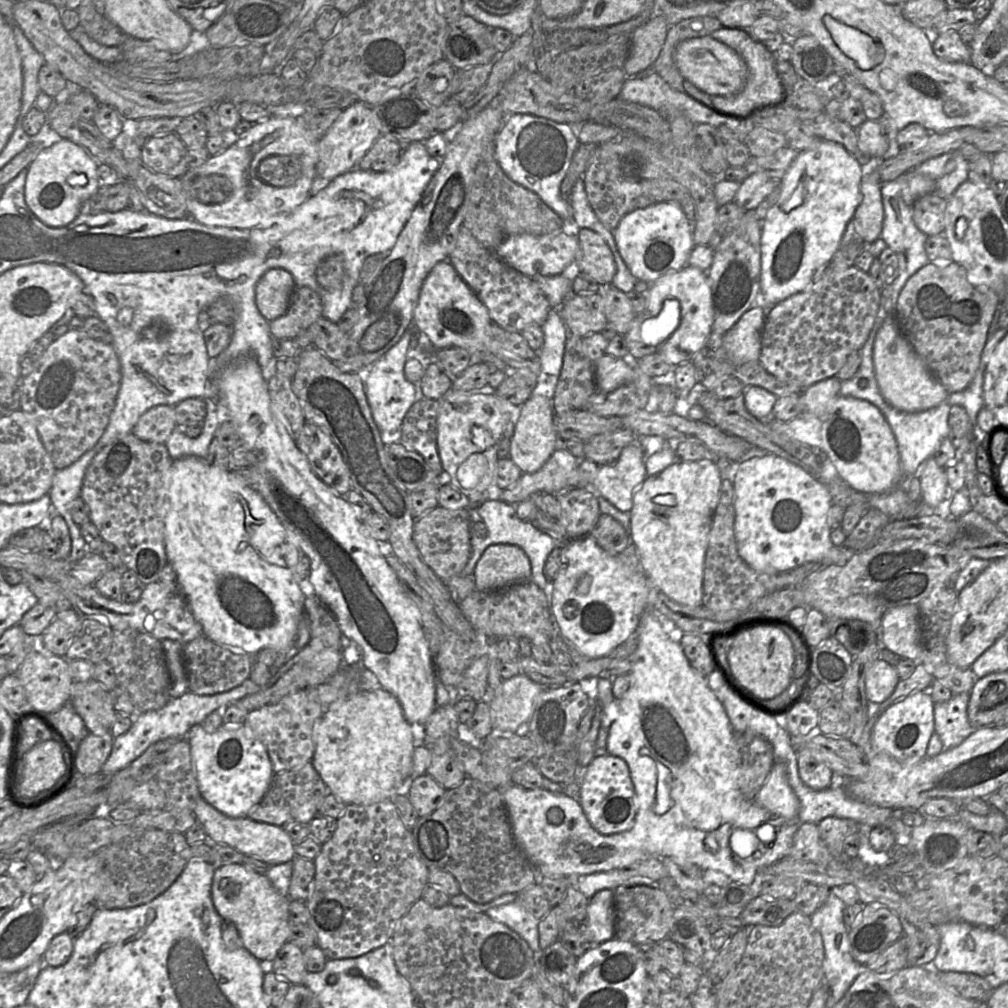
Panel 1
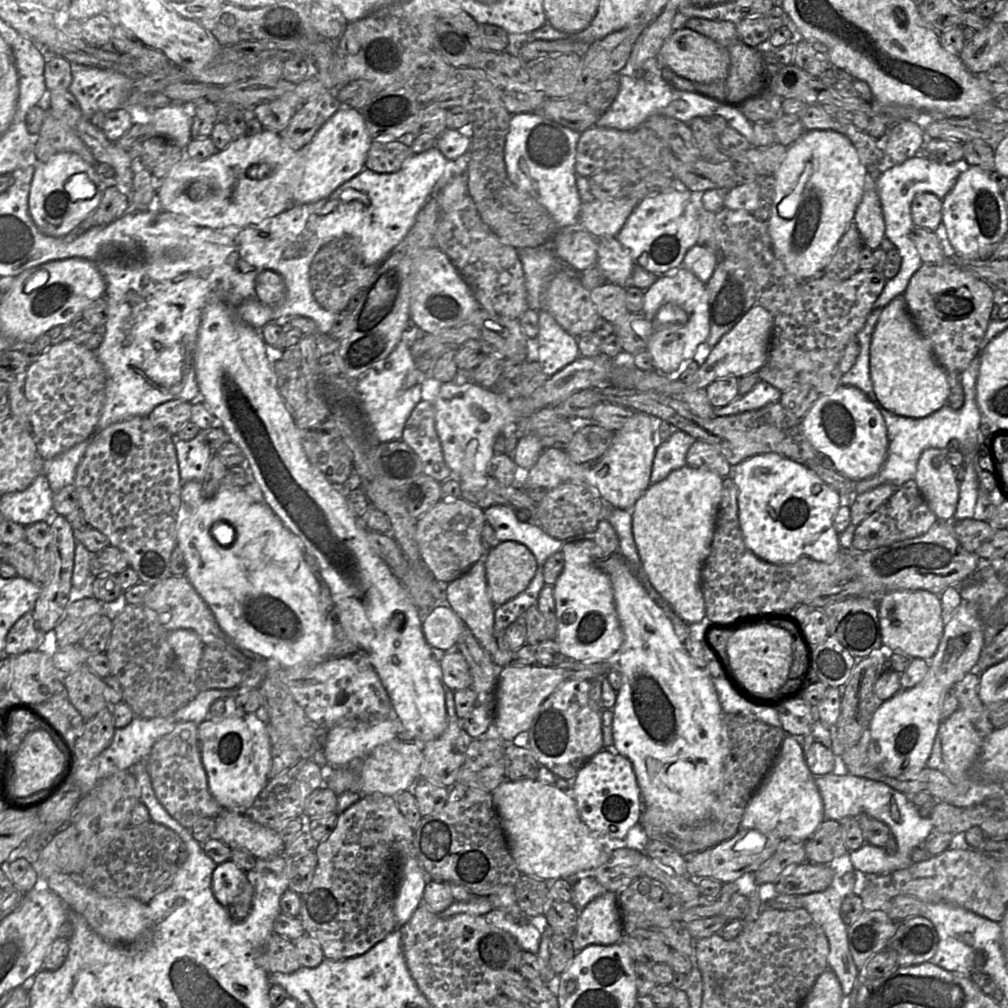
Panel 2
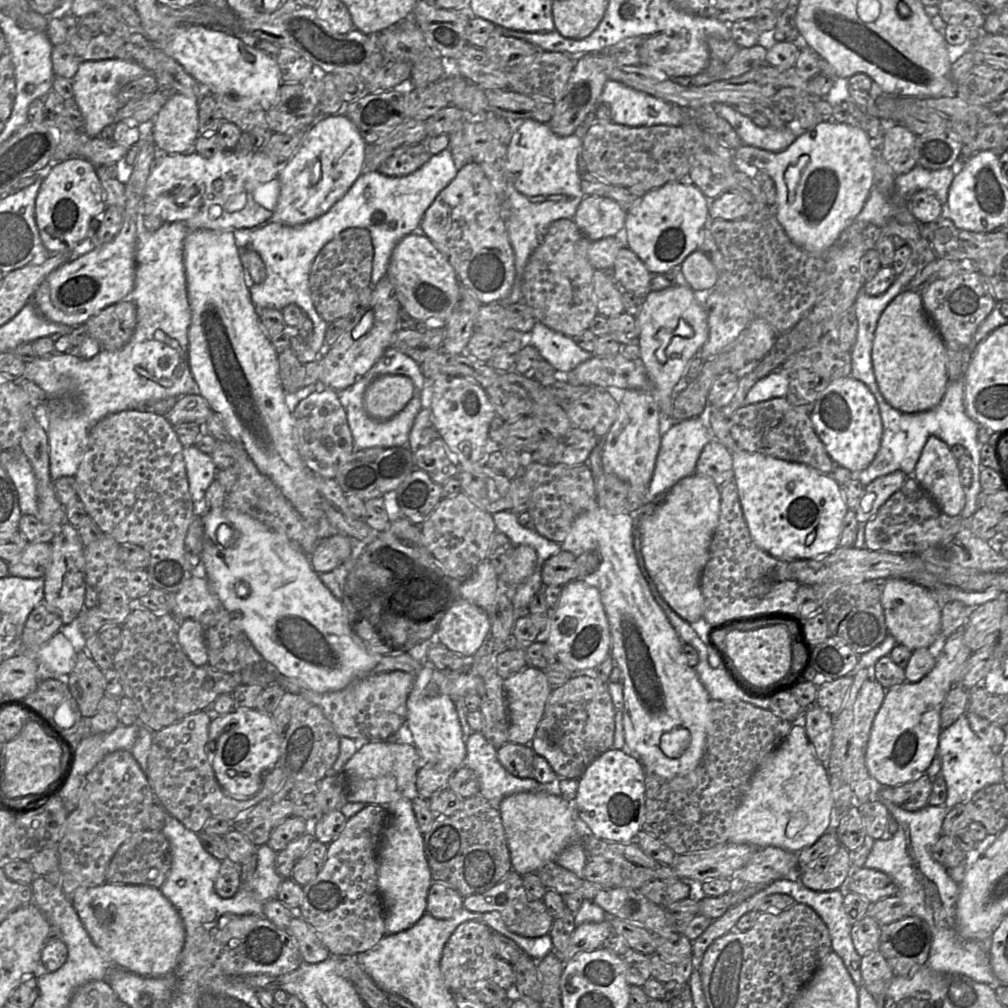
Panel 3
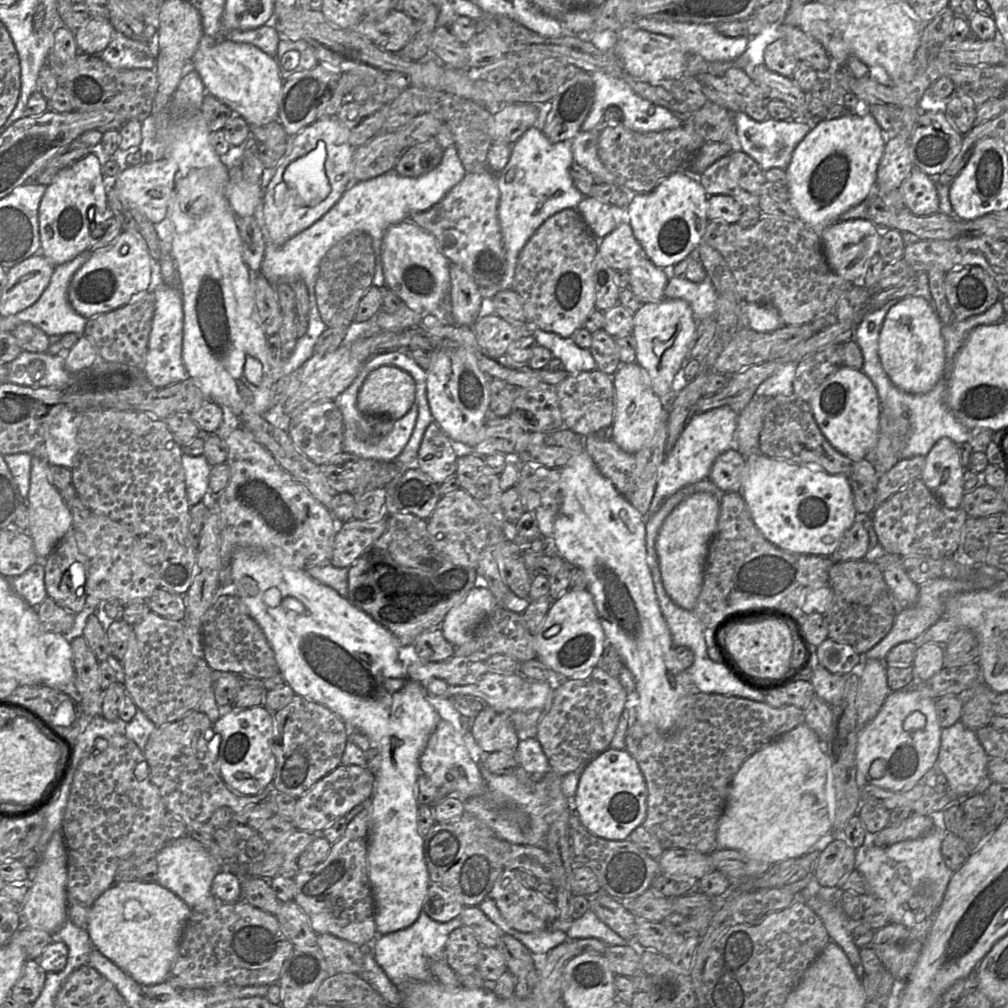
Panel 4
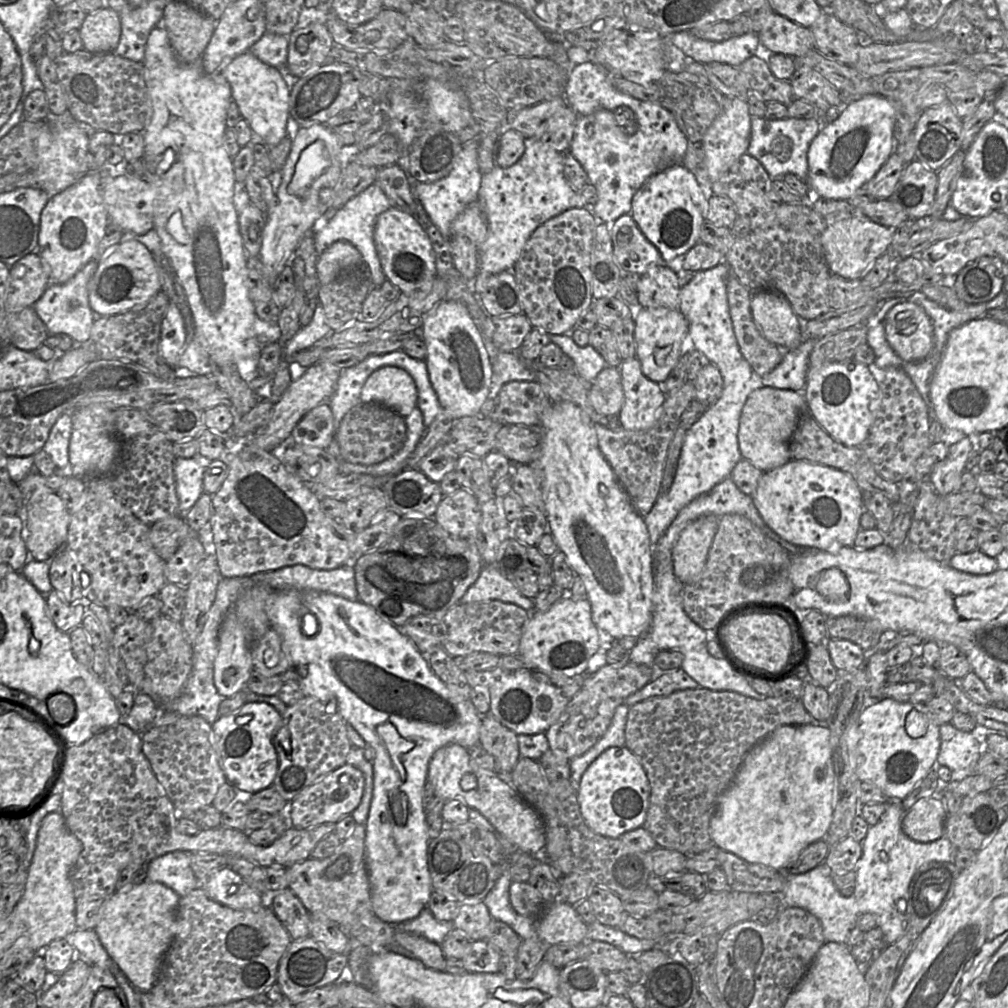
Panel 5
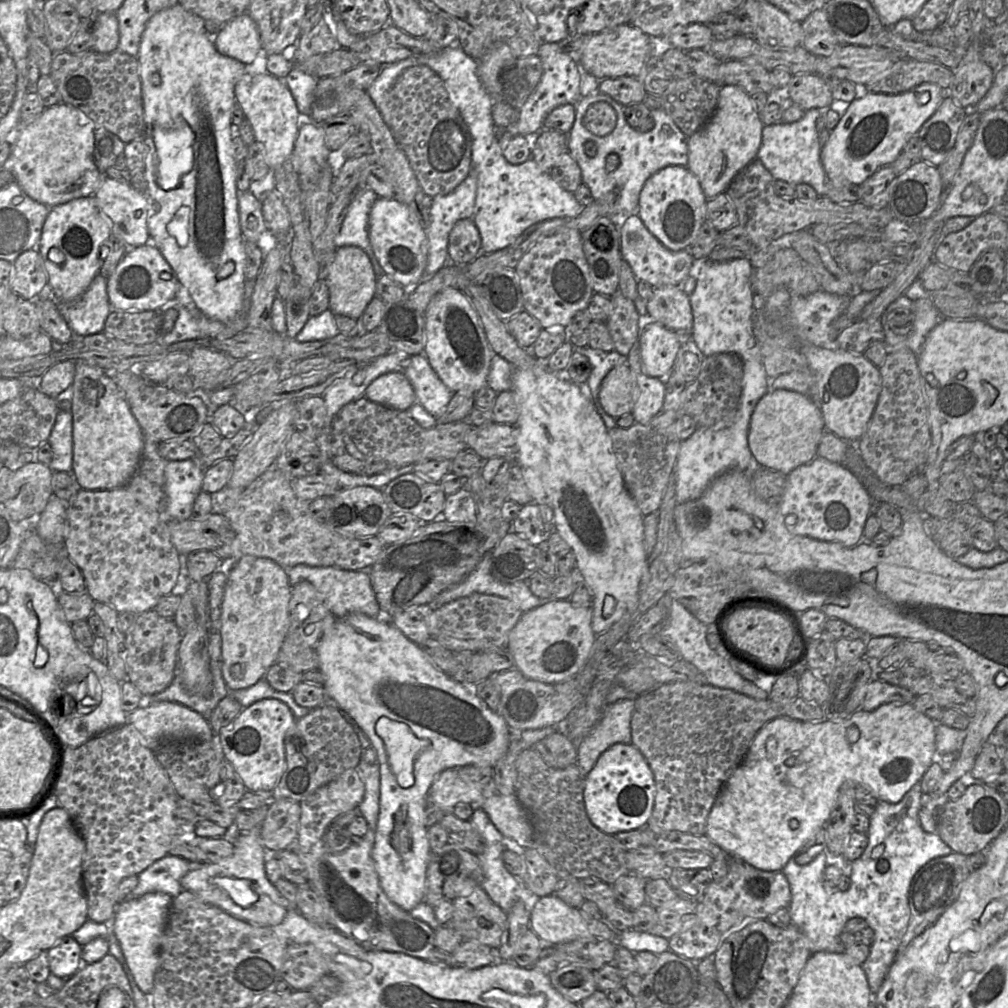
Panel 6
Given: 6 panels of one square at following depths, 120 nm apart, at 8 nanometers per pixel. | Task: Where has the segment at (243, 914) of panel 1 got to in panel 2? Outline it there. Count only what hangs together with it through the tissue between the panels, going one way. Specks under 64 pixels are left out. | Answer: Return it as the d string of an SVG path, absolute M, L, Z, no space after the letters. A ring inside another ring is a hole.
M228 860L216 866L212 874L212 891L215 899L224 907L230 907L243 891L248 881L247 872Z

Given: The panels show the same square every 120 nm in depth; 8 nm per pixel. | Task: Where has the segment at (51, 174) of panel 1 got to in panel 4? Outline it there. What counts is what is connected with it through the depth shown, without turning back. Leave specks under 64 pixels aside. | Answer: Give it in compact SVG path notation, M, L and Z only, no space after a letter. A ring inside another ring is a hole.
M89 154L60 170L47 186L39 206L40 254L60 265L97 242L91 234L92 222L103 224L104 220L113 216L107 193L103 166L96 154Z

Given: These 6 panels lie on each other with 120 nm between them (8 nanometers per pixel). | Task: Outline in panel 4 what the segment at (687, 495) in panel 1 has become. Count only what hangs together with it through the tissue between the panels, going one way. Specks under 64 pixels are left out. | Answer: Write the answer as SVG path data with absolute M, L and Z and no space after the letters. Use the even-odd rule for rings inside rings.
M698 492L681 501L665 518L655 542L662 582L669 597L692 611L701 592L709 543L716 530L720 499Z

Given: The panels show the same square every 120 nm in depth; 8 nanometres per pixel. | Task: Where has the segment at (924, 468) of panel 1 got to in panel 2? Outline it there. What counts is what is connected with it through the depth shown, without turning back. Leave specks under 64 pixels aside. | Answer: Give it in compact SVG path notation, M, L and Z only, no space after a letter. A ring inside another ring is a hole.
M925 449L918 460L914 480L937 519L952 521L959 499L959 483L956 481L954 466L946 458L946 449Z

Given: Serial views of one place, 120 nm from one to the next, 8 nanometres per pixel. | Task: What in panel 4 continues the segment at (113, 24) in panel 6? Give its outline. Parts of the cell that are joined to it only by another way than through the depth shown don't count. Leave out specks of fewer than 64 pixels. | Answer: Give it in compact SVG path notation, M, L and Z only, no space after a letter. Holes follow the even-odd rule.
M91 18L83 27L74 31L80 53L100 55L111 42L115 29L109 19Z

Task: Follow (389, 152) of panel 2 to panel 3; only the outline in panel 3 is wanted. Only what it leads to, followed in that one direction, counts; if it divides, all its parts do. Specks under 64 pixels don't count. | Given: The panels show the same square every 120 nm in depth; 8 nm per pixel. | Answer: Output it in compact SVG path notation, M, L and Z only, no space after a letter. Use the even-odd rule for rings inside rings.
M421 142L398 155L392 155L379 166L377 171L387 176L406 176L419 169L431 155Z

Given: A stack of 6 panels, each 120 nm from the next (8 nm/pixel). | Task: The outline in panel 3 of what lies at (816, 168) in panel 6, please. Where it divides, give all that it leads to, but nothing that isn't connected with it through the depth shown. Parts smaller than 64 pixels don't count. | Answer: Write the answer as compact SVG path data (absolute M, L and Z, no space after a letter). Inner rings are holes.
M714 103L713 109L719 117L731 124L744 145L754 146L771 152L781 152L788 148L799 136L799 132L788 126L765 128L755 125L749 116L745 116L725 103Z

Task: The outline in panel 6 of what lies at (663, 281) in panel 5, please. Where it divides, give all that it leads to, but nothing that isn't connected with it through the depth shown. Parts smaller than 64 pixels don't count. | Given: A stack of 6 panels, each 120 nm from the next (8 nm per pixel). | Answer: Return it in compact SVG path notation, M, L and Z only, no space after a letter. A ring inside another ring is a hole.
M682 285L654 287L653 296L646 302L646 307L652 320L677 332L681 337L691 336L692 308Z

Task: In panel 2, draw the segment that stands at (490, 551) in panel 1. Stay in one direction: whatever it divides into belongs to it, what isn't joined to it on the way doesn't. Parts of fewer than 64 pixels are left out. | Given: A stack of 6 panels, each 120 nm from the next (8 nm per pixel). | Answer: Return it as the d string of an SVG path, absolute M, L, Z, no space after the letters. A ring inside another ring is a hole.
M515 541L499 543L486 552L483 560L489 594L495 606L523 592L537 570L533 553Z

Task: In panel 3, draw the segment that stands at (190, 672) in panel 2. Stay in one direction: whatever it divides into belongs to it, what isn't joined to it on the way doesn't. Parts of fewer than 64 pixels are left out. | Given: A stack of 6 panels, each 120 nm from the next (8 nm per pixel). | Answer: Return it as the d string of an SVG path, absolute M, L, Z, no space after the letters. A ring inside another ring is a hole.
M191 618L181 620L178 639L182 650L194 665L208 664L205 628L201 623Z

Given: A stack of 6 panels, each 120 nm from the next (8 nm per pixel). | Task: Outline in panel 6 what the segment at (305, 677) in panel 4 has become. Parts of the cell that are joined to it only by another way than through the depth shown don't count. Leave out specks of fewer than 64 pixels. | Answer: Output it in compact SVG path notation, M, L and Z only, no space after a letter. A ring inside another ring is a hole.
M350 613L343 618L336 618L328 628L325 628L314 650L319 660L318 671L323 674L325 680L323 688L327 692L331 702L342 712L347 713L354 719L368 737L370 746L376 751L377 763L380 768L380 799L379 815L371 856L375 863L380 886L388 899L401 909L410 912L415 906L424 902L425 897L426 871L430 860L430 844L427 837L427 827L424 824L424 809L425 800L429 794L431 785L436 777L446 769L468 765L494 767L497 761L508 750L511 740L511 730L504 718L497 712L492 711L475 694L471 686L452 679L438 669L422 647L409 640L398 628L386 619L374 618L362 613Z

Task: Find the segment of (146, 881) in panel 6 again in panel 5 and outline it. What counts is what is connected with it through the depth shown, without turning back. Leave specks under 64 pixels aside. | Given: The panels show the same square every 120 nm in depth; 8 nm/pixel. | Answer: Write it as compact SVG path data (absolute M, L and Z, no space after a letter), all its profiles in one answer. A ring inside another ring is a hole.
M184 851L169 852L151 860L146 881L162 883L180 897L201 887L191 868L190 852Z

